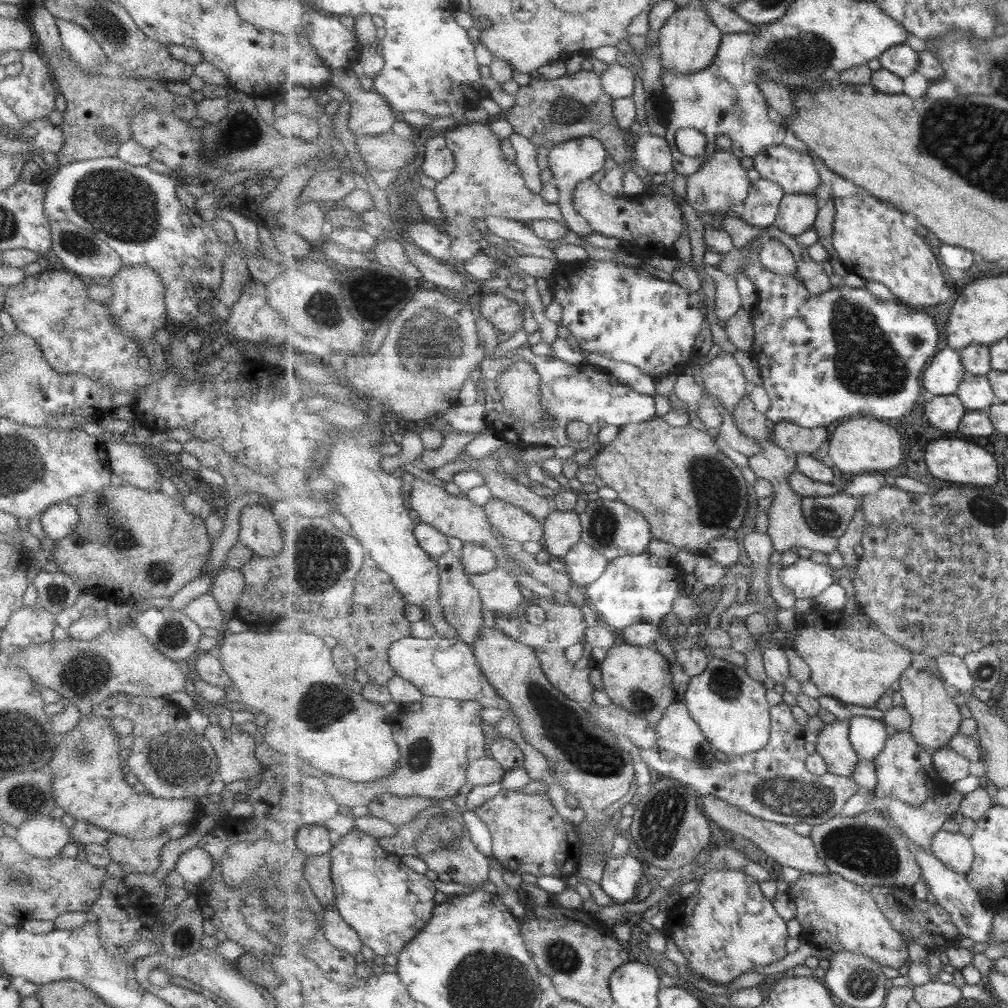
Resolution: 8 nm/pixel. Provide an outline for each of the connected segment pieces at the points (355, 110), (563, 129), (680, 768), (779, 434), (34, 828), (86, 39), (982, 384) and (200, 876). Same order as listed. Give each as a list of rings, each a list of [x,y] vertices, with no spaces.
[[[351,68],[333,71],[333,86],[337,86],[349,98],[350,130],[355,136],[391,133],[393,124],[400,118],[399,115],[382,94],[365,91],[359,79]]]
[[[578,71],[576,73],[566,73],[557,79],[544,79],[533,76],[532,80],[526,85],[519,86],[516,93],[516,103],[511,110],[504,113],[504,117],[514,126],[514,132],[530,138],[537,146],[541,146],[541,152],[551,152],[551,149],[562,142],[591,137],[600,139],[604,147],[612,156],[617,165],[627,165],[631,167],[636,164],[635,144],[639,135],[629,134],[634,140],[633,148],[627,148],[627,135],[624,130],[619,128],[618,118],[615,118],[615,99],[603,86],[603,79],[600,73],[593,71]]]
[[[784,702],[772,706],[771,716],[772,731],[767,746],[757,752],[732,757],[727,762],[715,761],[712,765],[697,764],[676,752],[662,749],[659,746],[639,749],[638,754],[647,766],[656,770],[660,776],[672,777],[687,784],[699,796],[707,797],[712,795],[718,797],[731,805],[741,807],[745,812],[753,816],[771,822],[778,822],[788,826],[805,822],[805,824],[813,827],[825,824],[828,820],[841,815],[847,802],[855,794],[859,794],[862,788],[849,776],[835,775],[829,772],[821,776],[814,776],[806,765],[806,760],[810,754],[805,750],[805,732],[807,732],[805,725],[803,726],[803,724],[799,724],[795,720],[791,706],[787,706]]]
[[[789,421],[776,423],[773,429],[776,444],[795,453],[816,455],[821,444],[829,438],[829,432],[823,427],[807,428]]]
[[[50,814],[21,822],[14,839],[31,856],[51,858],[60,854],[61,848],[71,840],[71,835],[61,819]]]
[[[55,18],[55,24],[63,48],[68,50],[80,65],[90,69],[107,60],[103,49],[81,25],[60,18]]]
[[[967,373],[957,396],[963,401],[969,411],[988,411],[991,406],[1002,402],[996,395],[988,375]]]
[[[195,846],[179,855],[174,870],[184,882],[199,886],[212,871],[212,863],[209,853]]]

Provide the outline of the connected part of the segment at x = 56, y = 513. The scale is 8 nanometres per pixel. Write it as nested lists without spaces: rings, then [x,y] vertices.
[[[66,501],[46,506],[45,510],[42,510],[38,515],[43,532],[54,541],[69,534],[78,519],[74,506],[69,505]]]

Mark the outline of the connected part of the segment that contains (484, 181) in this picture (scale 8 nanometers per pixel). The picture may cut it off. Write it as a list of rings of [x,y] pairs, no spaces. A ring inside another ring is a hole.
[[[471,123],[471,124],[459,124],[456,126],[453,126],[452,128],[444,131],[446,135],[446,141],[447,146],[453,151],[455,161],[456,161],[456,170],[448,177],[445,178],[441,183],[437,184],[436,188],[434,189],[434,192],[437,194],[437,199],[439,200],[439,205],[441,205],[441,211],[443,211],[443,215],[447,217],[448,220],[450,220],[451,223],[448,224],[449,232],[448,235],[455,239],[457,237],[469,237],[473,235],[475,231],[475,225],[473,225],[473,219],[479,219],[479,220],[487,220],[487,218],[491,216],[497,216],[502,218],[507,218],[511,220],[516,220],[519,222],[529,223],[533,220],[539,220],[539,219],[553,219],[558,220],[559,222],[562,222],[564,225],[567,225],[567,230],[569,229],[568,224],[566,224],[565,215],[561,213],[561,207],[559,207],[559,204],[549,204],[547,200],[543,200],[539,194],[535,194],[529,190],[526,186],[526,181],[524,180],[524,175],[522,174],[522,171],[520,168],[514,163],[511,164],[509,162],[509,159],[505,156],[504,153],[504,147],[502,146],[502,140],[493,132],[492,127],[489,124],[482,124],[482,123]]]

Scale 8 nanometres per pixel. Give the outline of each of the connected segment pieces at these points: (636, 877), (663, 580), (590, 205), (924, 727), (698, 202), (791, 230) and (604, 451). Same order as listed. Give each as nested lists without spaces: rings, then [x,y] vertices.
[[[631,848],[624,857],[609,859],[600,886],[614,904],[623,904],[637,899],[645,874],[641,857]]]
[[[649,551],[613,559],[607,570],[586,588],[585,597],[610,628],[623,631],[634,624],[649,623],[661,626],[663,618],[673,612],[676,598],[681,595],[683,572],[676,559],[654,556]]]
[[[588,179],[575,187],[573,206],[576,207],[577,212],[579,212],[583,218],[589,221],[595,233],[628,242],[637,248],[637,250],[633,250],[633,252],[639,252],[639,250],[645,250],[645,248],[647,248],[650,254],[656,253],[665,258],[672,258],[676,255],[675,242],[679,240],[679,236],[681,236],[683,232],[683,212],[681,212],[681,206],[679,206],[673,198],[653,195],[649,191],[634,197],[615,198],[601,190],[593,180]]]
[[[909,668],[900,679],[900,691],[904,696],[904,708],[911,714],[913,725],[910,731],[916,741],[933,755],[941,747],[949,746],[949,741],[960,732],[964,722],[957,702],[953,700],[952,691],[942,678],[933,676],[925,668]]]
[[[731,148],[720,151],[705,163],[703,168],[691,177],[686,178],[686,200],[698,215],[703,212],[719,212],[723,215],[731,214],[733,207],[743,206],[752,190],[751,180],[747,170],[741,166],[741,160]]]
[[[786,194],[781,201],[775,225],[790,236],[801,237],[816,225],[820,208],[816,195]]]
[[[659,416],[647,422],[632,422],[627,426],[619,428],[616,439],[609,445],[601,448],[594,458],[591,458],[591,462],[587,464],[587,467],[594,467],[595,472],[606,482],[606,486],[611,487],[617,492],[617,498],[621,499],[624,503],[628,503],[629,506],[632,506],[635,510],[645,515],[645,518],[648,519],[649,524],[652,526],[654,538],[663,542],[669,542],[679,550],[683,549],[700,556],[706,555],[706,550],[712,540],[721,538],[727,530],[739,532],[739,528],[743,526],[743,520],[745,520],[745,516],[747,516],[749,490],[747,490],[747,480],[745,480],[744,474],[742,473],[742,468],[737,466],[731,458],[727,458],[727,456],[723,454],[718,444],[716,434],[711,431],[697,430],[697,428],[691,425],[674,427],[671,426],[664,417]]]

